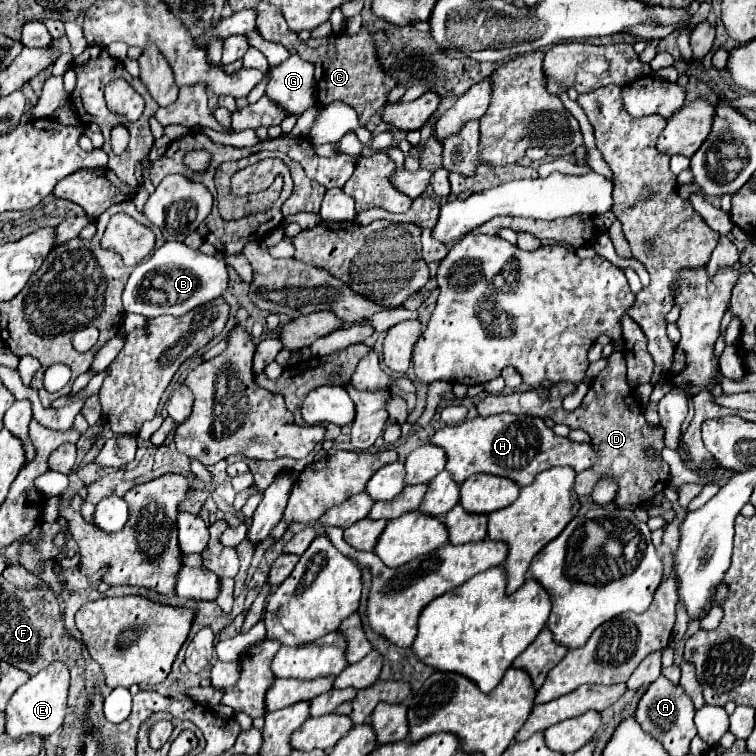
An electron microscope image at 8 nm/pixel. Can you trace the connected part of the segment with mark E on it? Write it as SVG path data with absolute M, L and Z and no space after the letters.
M54 661L34 677L30 677L24 685L20 685L8 701L6 707L6 735L18 739L22 735L38 735L48 737L56 729L62 727L64 713L66 713L66 697L68 697L70 673L62 661Z

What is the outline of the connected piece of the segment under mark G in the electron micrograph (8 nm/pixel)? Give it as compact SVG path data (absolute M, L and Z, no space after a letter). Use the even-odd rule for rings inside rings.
M297 53L268 69L266 95L294 115L302 115L316 103L314 87L314 67L312 63L300 59Z

